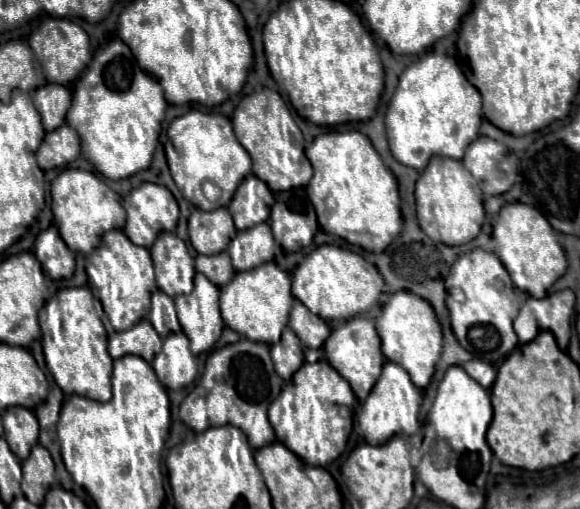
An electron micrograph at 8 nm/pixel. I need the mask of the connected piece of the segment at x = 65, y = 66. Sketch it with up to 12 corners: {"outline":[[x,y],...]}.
{"outline":[[49,17],[29,45],[49,83],[73,83],[91,61],[87,33]]}

